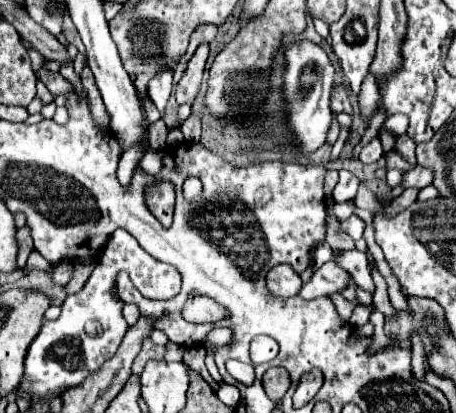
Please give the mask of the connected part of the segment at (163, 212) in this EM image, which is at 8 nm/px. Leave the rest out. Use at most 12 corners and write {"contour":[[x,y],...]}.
{"contour":[[171,181],[145,189],[151,213],[169,227],[175,205]]}

